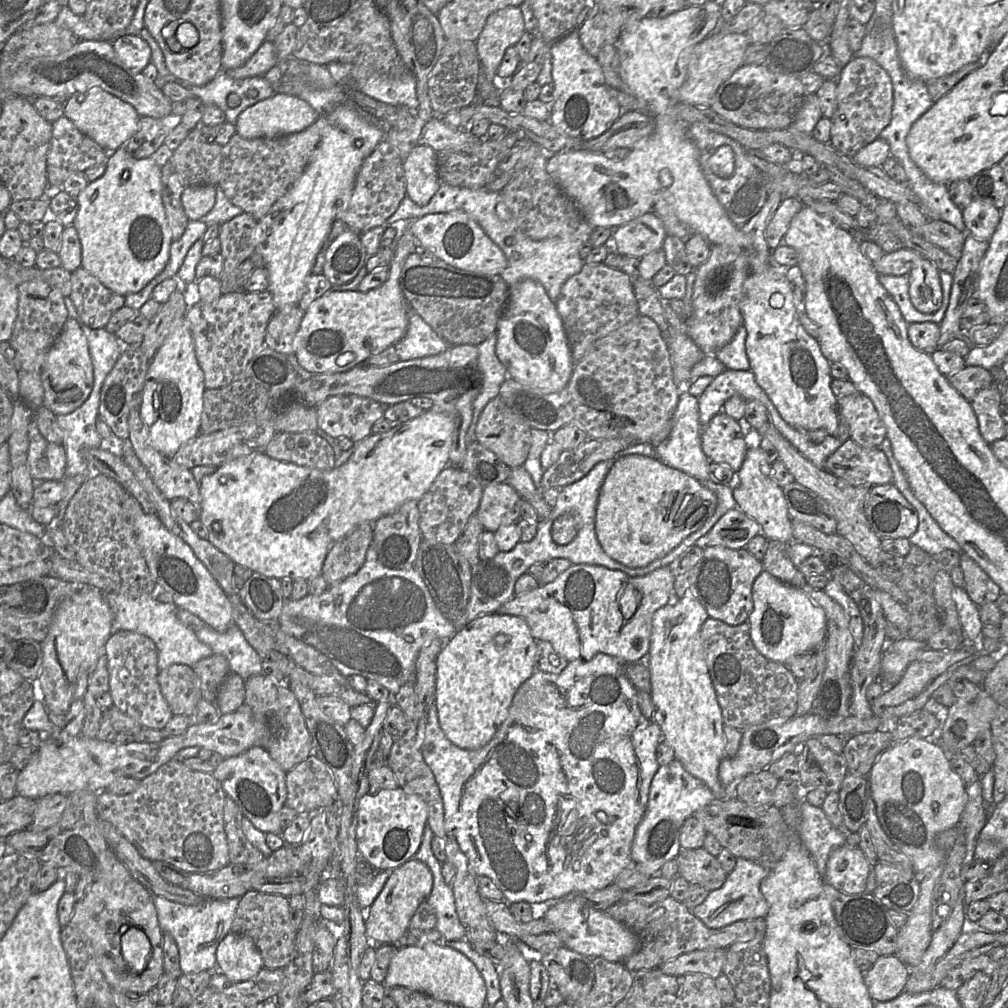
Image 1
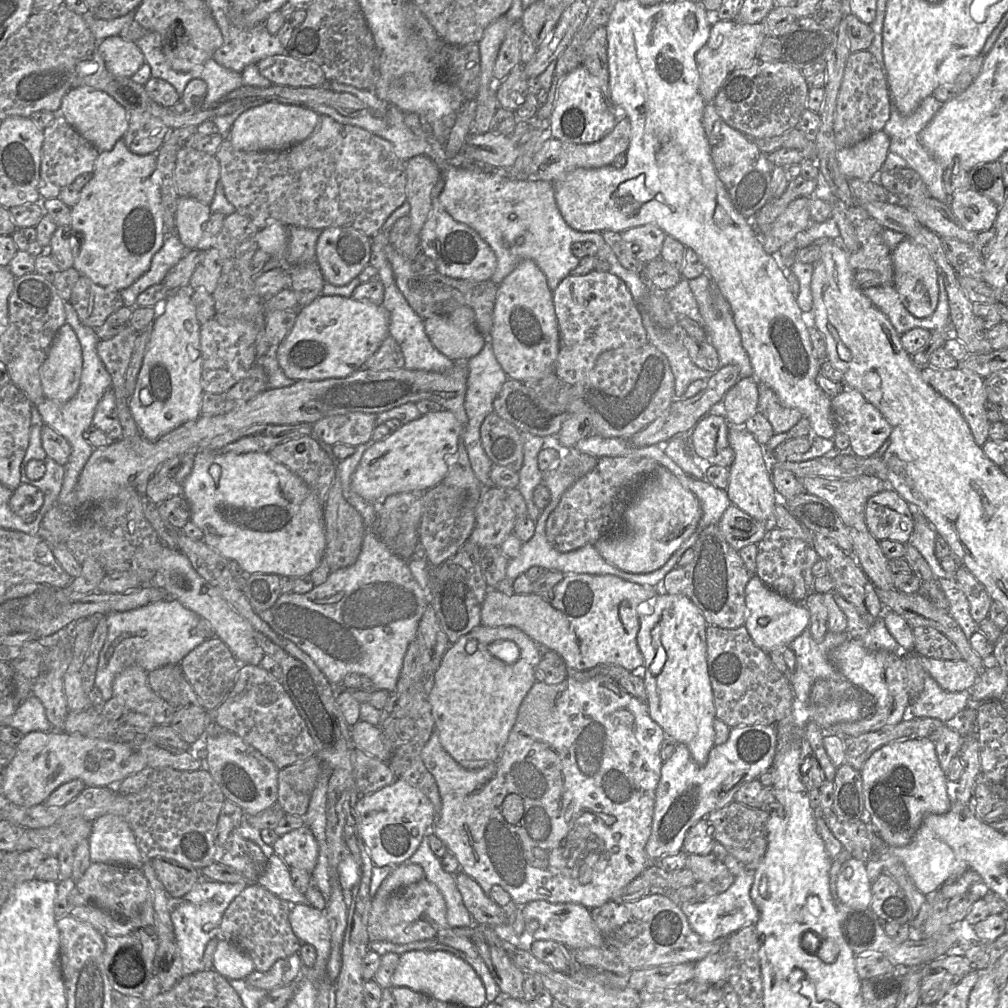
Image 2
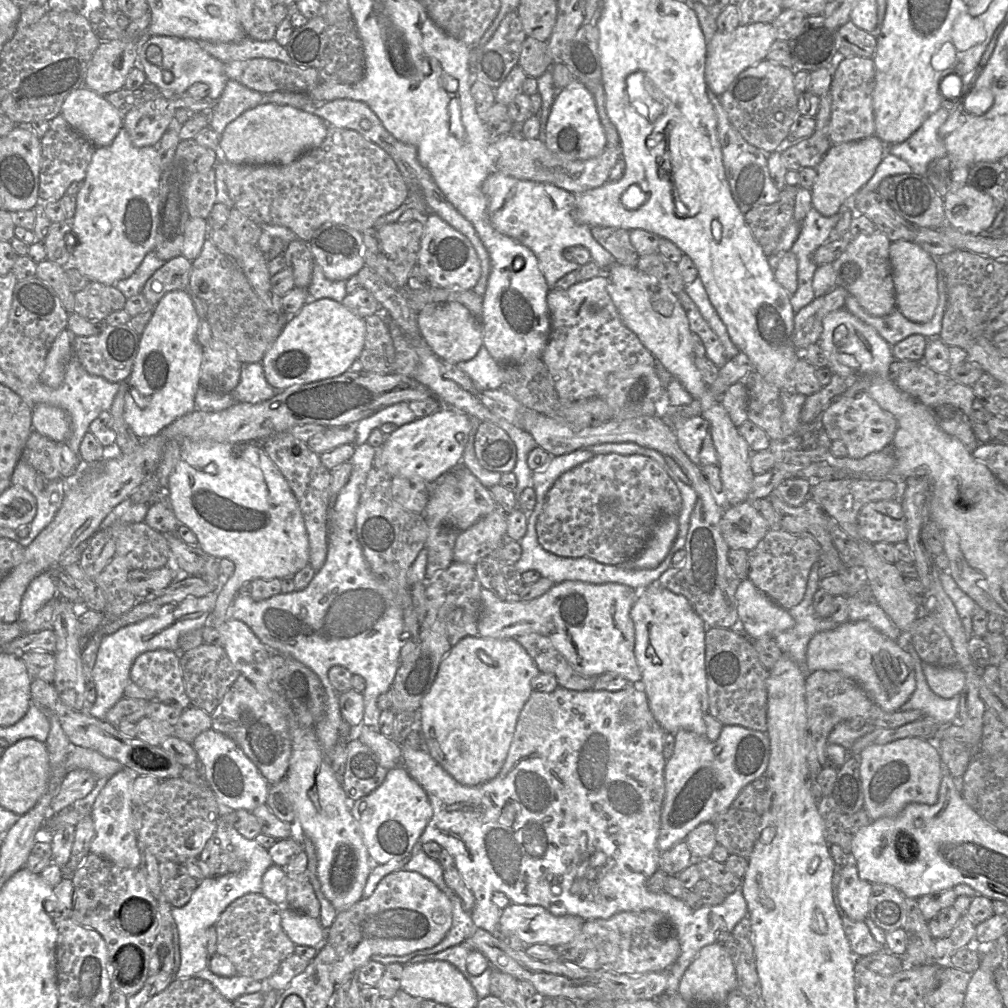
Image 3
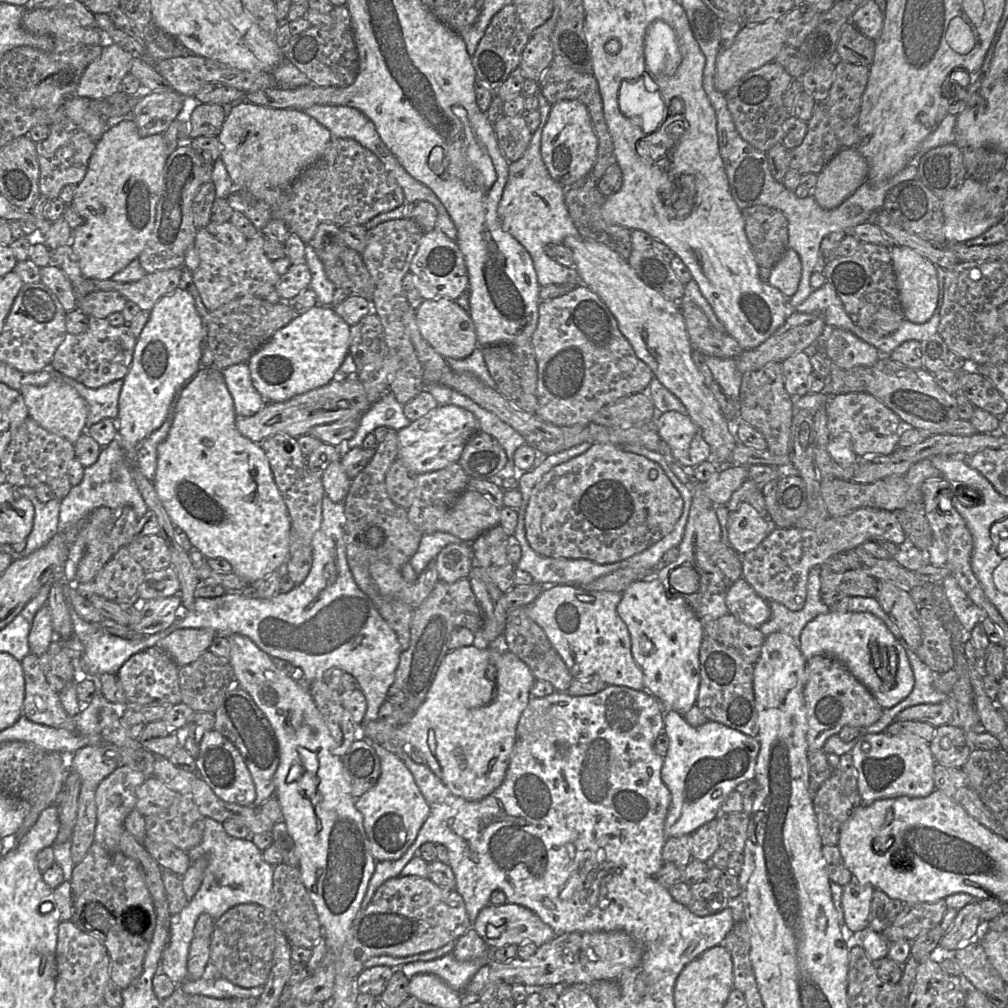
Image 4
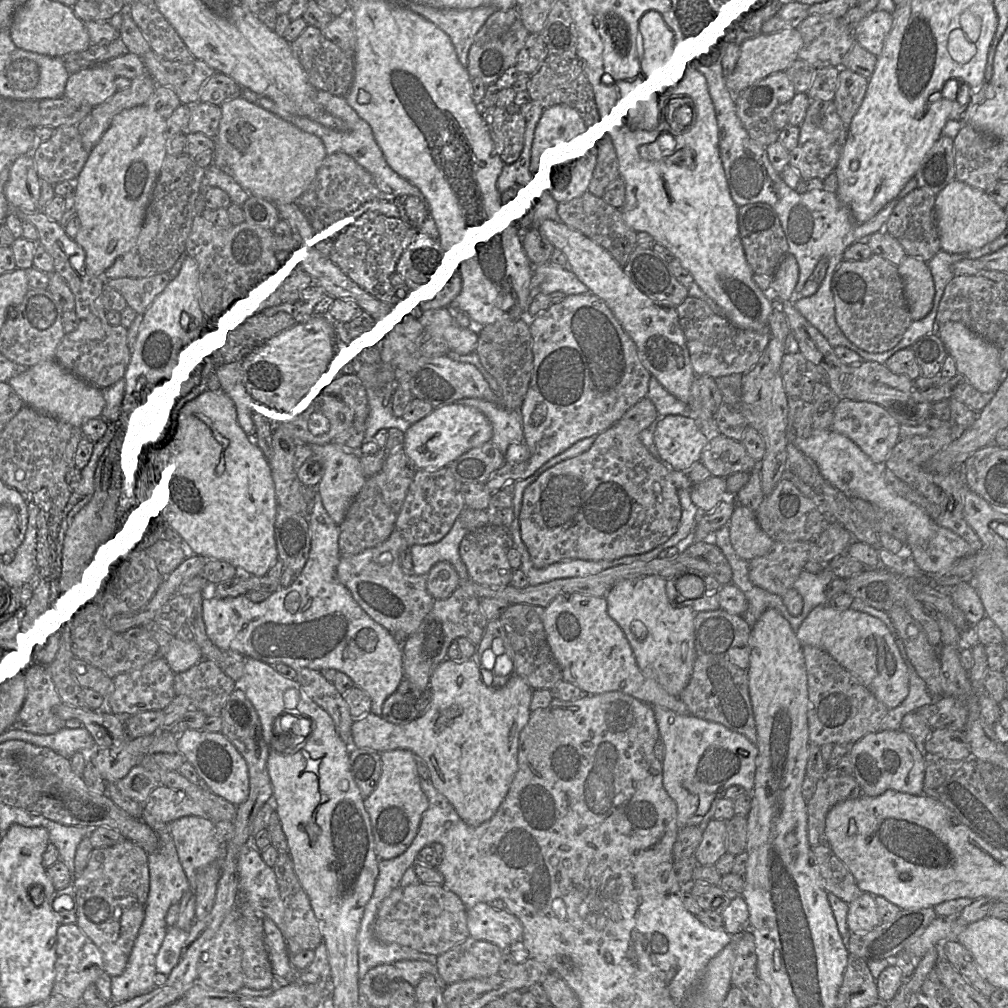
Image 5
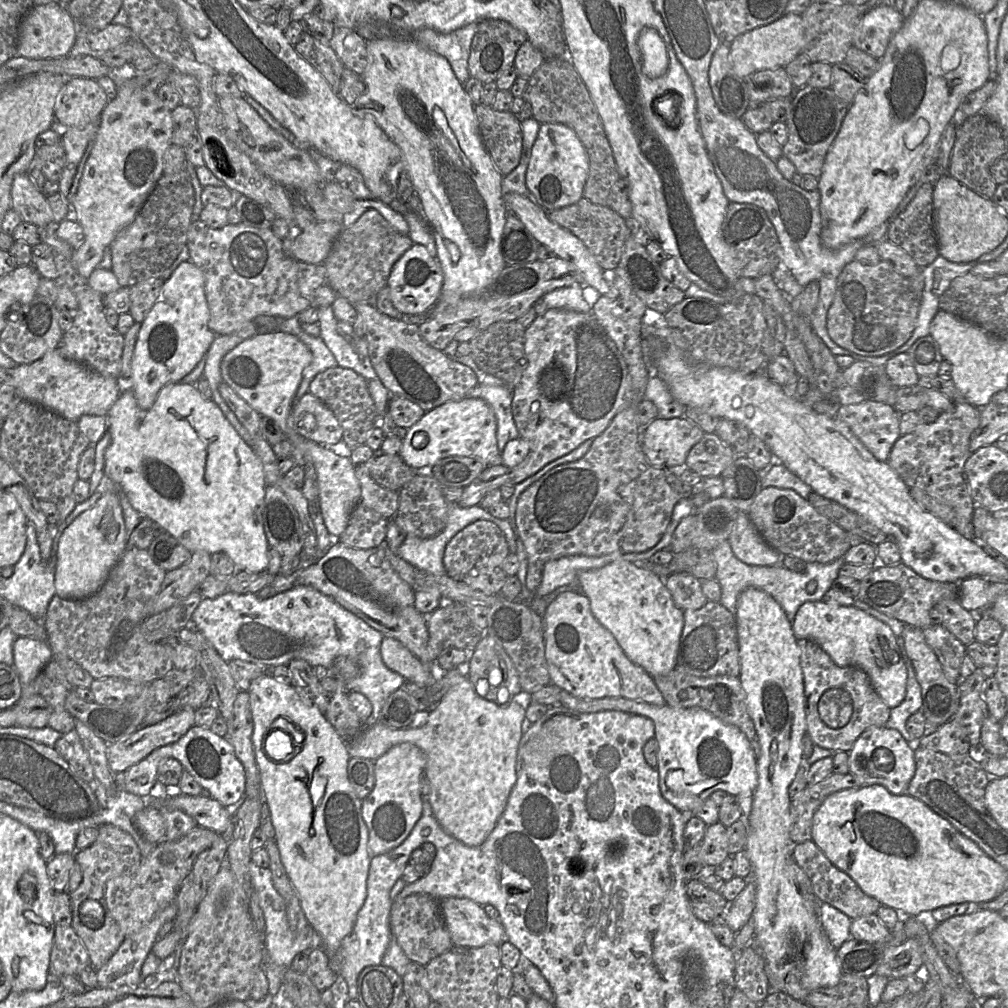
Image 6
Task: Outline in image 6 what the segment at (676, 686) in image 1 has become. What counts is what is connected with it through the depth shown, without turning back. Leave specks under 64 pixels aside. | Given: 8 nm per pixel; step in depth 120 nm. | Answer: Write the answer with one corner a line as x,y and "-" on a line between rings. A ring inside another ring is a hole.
617,561
581,572
577,588
588,597
592,614
612,633
630,661
652,677
667,675
676,668
684,611
674,604
665,579
633,562

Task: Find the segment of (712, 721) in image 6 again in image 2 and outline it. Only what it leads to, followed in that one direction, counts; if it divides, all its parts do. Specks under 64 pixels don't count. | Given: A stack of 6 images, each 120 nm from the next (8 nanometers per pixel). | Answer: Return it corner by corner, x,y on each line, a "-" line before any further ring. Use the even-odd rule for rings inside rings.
751,725
731,728
727,742
714,746
704,766
697,765
688,748
678,744
661,769
655,792
651,833
645,851
651,863
683,850
688,830
714,810
732,801
740,787
757,779
774,762
777,750
777,731
772,725

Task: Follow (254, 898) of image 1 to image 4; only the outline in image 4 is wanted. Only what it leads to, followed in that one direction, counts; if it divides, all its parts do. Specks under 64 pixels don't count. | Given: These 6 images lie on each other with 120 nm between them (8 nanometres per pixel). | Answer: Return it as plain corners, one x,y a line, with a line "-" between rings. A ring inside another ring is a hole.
256,903
236,905
215,921
210,961
220,976
242,988
264,986
272,967
276,933
277,916
274,911

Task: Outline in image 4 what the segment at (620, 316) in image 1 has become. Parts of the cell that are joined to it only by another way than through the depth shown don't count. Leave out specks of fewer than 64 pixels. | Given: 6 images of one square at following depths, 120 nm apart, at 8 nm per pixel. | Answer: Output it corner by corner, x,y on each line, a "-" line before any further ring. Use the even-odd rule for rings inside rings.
581,284
567,294
540,302
538,314
531,343
538,368
538,406
535,414
540,419
557,426
588,424
604,406
620,398
647,391
654,377
652,370
636,356
609,308
588,286

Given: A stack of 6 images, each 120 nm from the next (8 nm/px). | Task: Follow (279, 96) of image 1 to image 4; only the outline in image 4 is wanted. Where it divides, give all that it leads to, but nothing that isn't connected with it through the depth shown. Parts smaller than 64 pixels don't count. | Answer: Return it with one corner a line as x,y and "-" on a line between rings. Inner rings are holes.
242,100
230,107
217,137
220,157
237,190
273,203
278,190
290,186
323,154
331,134
301,109
277,109

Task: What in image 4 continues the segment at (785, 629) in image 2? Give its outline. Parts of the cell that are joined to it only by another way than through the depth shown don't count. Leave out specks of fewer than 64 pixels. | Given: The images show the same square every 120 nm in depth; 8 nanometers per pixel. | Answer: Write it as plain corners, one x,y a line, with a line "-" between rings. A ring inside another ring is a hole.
744,578
731,584
726,595
726,606
730,614
753,628
759,628
771,616
768,601
757,595

